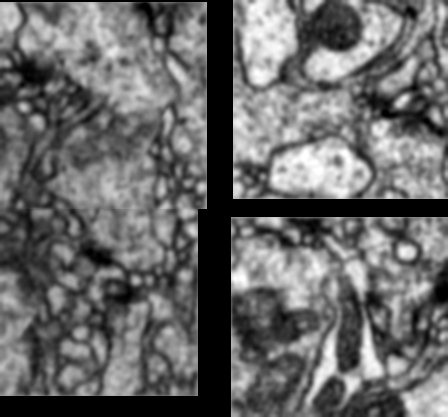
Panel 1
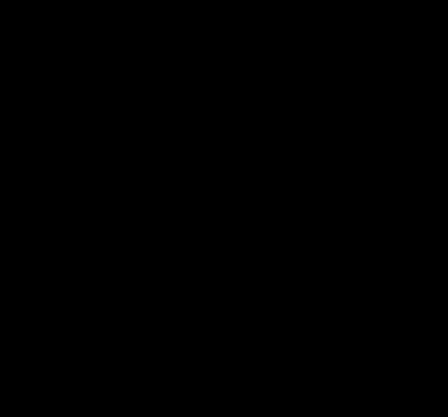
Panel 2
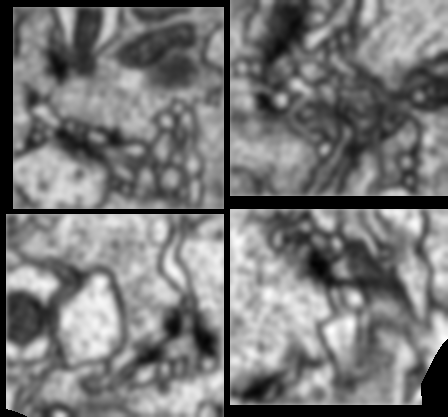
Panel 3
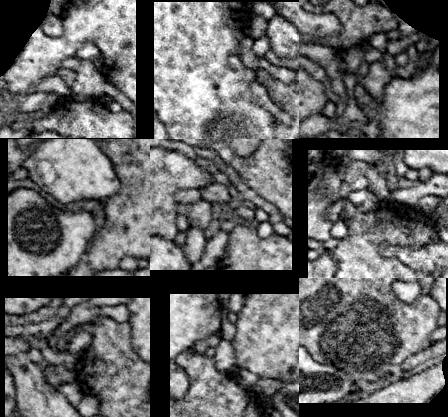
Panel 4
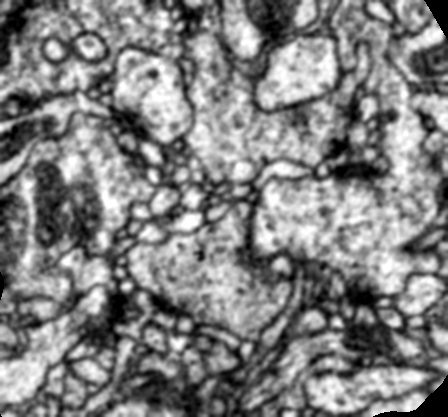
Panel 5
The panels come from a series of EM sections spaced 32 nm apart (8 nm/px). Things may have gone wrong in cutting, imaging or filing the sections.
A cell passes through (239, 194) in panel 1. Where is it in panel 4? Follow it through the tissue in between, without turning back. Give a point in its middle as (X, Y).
(200, 216)

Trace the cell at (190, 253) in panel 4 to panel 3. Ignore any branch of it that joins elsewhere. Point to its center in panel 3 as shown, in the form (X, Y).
(119, 170)

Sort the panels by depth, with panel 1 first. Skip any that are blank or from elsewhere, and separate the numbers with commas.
1, 5, 3, 4

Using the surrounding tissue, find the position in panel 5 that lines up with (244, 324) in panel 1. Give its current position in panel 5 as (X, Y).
(73, 226)

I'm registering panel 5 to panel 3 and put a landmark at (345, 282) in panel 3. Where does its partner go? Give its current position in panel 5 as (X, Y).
(379, 316)

